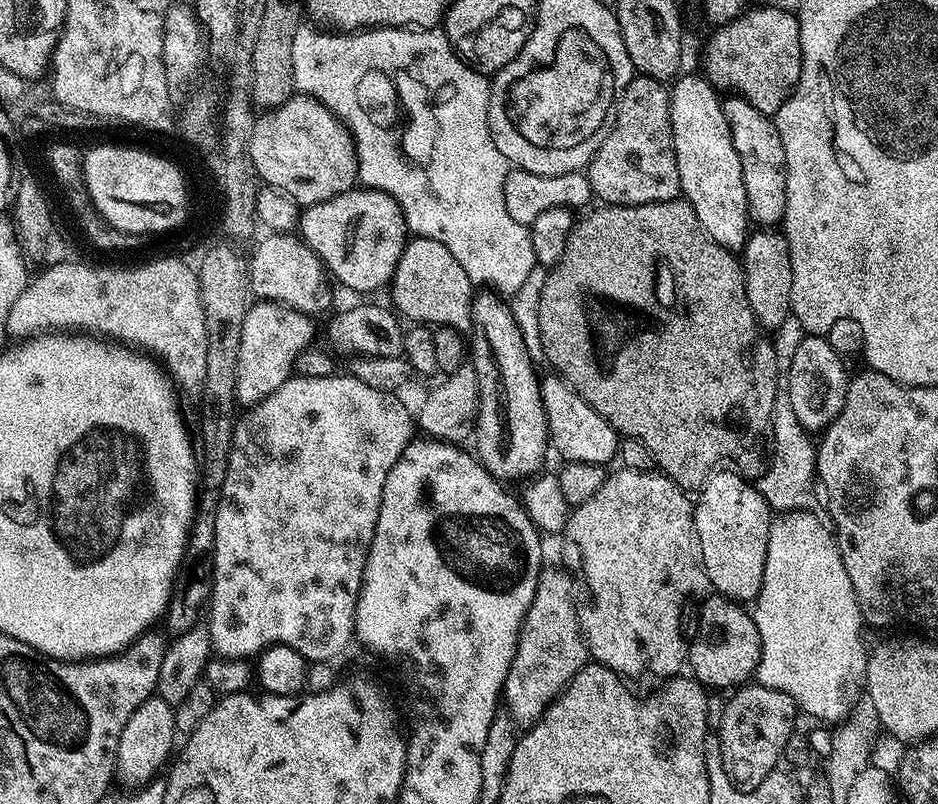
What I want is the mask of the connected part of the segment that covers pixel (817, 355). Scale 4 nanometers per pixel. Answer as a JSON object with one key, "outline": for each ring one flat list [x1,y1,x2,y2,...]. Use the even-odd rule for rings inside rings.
{"outline":[[805,335,794,350,794,362,790,362,790,406,798,422,809,433,816,434,828,427,846,402,846,390,850,372,844,369,844,360,836,353,834,345,824,336]]}

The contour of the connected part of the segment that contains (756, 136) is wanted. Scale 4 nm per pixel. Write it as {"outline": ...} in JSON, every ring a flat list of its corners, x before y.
{"outline":[[735,94,725,95,722,103,732,145,738,150,738,162,742,162,748,219,756,226,779,225,786,214,786,150,782,150,782,138,778,138,775,119]]}

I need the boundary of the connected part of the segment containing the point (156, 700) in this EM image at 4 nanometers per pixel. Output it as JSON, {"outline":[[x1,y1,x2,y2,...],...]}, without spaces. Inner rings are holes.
{"outline":[[153,694,149,700,142,702,142,706,138,706,138,710,134,710,134,714,130,714,130,722,126,722,125,728,122,729,122,738,116,751,115,775,119,783,121,780,122,783,128,784,124,786,143,786,151,784,161,775,162,769,173,755,172,743,178,739,174,722,175,713,173,705,167,704,163,698]]}

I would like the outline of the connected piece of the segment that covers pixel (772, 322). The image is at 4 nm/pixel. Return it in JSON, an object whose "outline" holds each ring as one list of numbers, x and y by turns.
{"outline":[[753,231,742,249,742,267,746,302,750,302,750,310,754,310,756,323,764,330,782,326,792,310,792,267,788,240,783,231]]}

